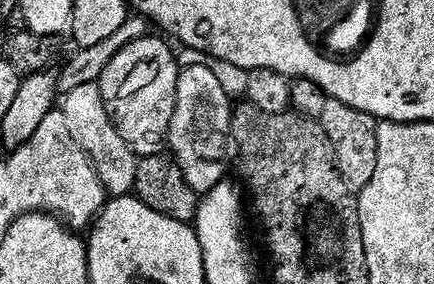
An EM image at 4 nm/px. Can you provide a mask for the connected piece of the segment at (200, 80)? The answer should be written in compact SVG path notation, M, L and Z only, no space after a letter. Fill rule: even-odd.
M205 67L180 68L169 149L195 193L202 195L213 191L213 187L228 176L223 156L229 153L232 112L233 98L227 94L225 87L221 87L213 71Z

